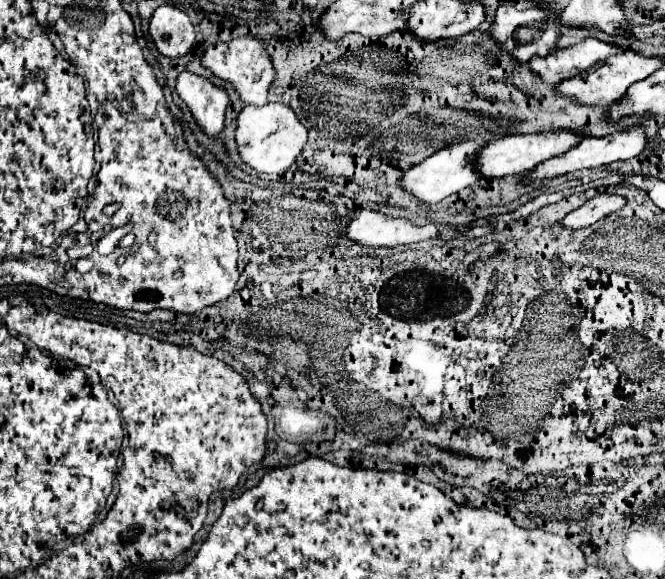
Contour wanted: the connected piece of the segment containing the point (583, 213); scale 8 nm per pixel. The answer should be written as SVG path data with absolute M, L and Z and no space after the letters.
M600 193L594 199L586 201L582 207L578 207L576 211L568 213L562 221L560 227L568 229L568 231L578 231L584 227L594 225L596 221L600 221L602 217L606 217L612 211L618 211L620 207L624 207L626 199L620 195L608 195L608 193Z

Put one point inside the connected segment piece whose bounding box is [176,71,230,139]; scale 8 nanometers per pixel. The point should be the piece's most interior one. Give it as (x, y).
(207, 103)

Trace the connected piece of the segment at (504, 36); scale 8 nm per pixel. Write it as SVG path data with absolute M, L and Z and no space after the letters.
M500 3L500 7L496 9L496 15L492 19L490 29L486 31L486 35L490 39L494 39L502 51L506 51L514 61L526 63L530 57L534 55L548 55L554 47L554 39L558 39L558 27L560 27L560 17L552 15L550 11L542 9L542 7L534 7L534 9L526 9L526 11L518 11L516 7L512 7L510 3Z

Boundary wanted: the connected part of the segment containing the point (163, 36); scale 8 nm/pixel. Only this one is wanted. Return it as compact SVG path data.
M172 5L158 7L148 25L148 33L160 55L176 59L186 55L194 45L194 27L184 11Z

